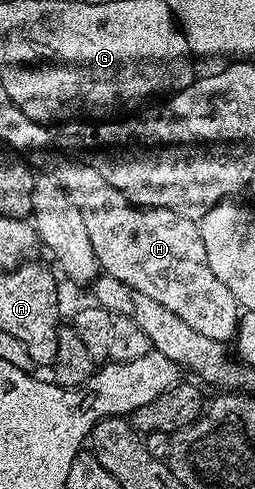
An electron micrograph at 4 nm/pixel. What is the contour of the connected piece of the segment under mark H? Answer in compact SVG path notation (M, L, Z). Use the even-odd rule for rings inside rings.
M77 160L69 161L73 162L59 163L54 170L51 170L51 174L67 194L71 196L75 208L79 208L79 212L83 212L83 224L87 227L87 236L91 236L91 248L95 248L95 256L99 260L102 271L115 276L115 280L123 280L123 284L131 284L131 288L137 289L138 292L144 292L146 296L151 296L151 300L156 300L159 304L163 304L163 308L171 308L171 312L175 312L175 316L187 320L187 324L191 324L191 328L195 328L195 332L199 332L203 336L211 336L211 340L215 340L216 342L228 343L237 333L239 307L235 296L231 296L231 292L227 292L227 284L223 284L223 280L219 280L219 276L215 276L215 272L211 272L211 264L207 264L207 252L203 248L203 236L201 235L200 225L192 218L179 216L179 212L171 212L163 208L151 210L135 206L128 198L123 196L123 192L119 192L119 188L107 184L107 180L103 180L103 176L99 176L99 172L94 166L82 164Z

